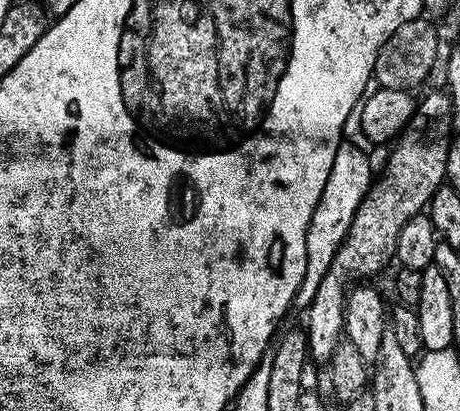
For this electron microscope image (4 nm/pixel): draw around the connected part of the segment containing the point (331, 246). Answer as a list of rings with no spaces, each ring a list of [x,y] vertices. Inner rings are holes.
[[[344,140],[337,146],[335,159],[332,160],[332,169],[328,176],[328,183],[324,184],[324,191],[320,194],[320,200],[309,221],[308,232],[305,234],[305,272],[304,280],[293,297],[293,307],[302,310],[309,309],[312,300],[316,296],[316,289],[320,281],[327,274],[331,262],[335,258],[335,252],[340,244],[350,233],[352,220],[355,219],[356,209],[363,202],[364,196],[370,190],[374,179],[374,171],[365,152],[350,140]]]

